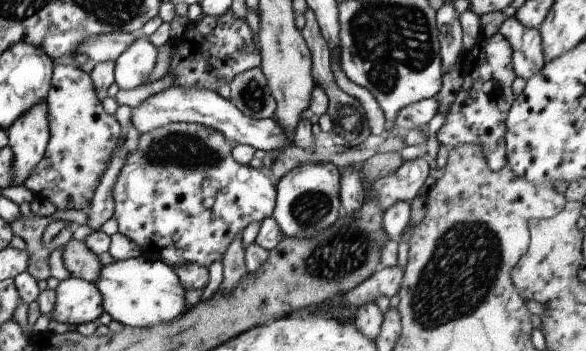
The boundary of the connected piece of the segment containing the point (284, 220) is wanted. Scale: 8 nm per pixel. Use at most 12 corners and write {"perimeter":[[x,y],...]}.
{"perimeter":[[306,163],[278,179],[271,217],[313,237],[342,214],[340,172]]}

